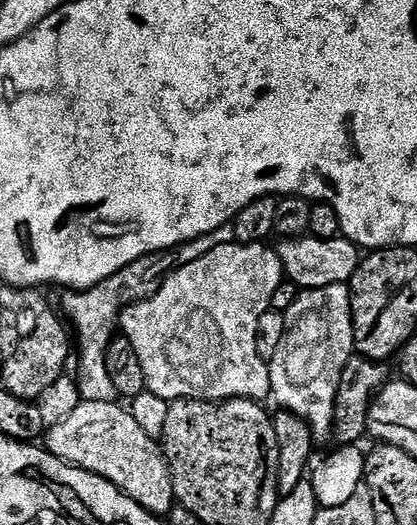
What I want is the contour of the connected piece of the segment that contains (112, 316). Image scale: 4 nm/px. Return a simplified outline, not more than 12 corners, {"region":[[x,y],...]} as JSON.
{"region":[[230,226],[154,251],[63,299],[79,338],[79,397],[116,398],[105,353],[124,307],[230,243]]}

